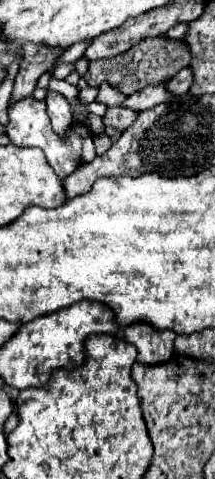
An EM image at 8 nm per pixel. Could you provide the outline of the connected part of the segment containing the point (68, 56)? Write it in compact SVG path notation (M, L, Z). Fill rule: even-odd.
M76 43L76 47L70 47L68 51L64 51L60 57L58 57L58 61L52 65L52 69L50 69L50 73L60 65L60 63L74 63L76 59L80 59L82 55L84 55L84 51L86 51L86 47L88 47L90 43Z

